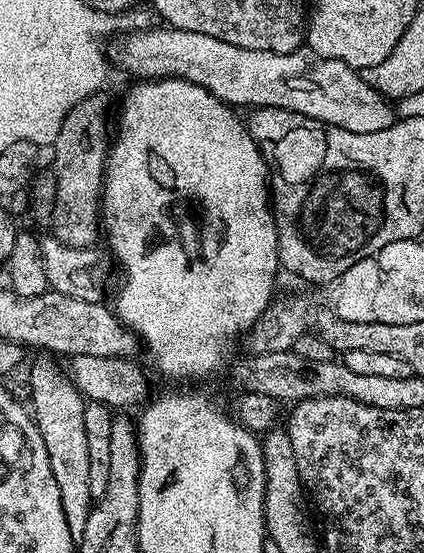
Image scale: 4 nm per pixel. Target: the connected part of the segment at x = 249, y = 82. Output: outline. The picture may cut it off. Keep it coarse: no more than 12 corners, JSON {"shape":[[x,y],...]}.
{"shape":[[171,26],[128,30],[111,63],[194,82],[240,110],[354,134],[393,101],[310,47],[274,54]]}

